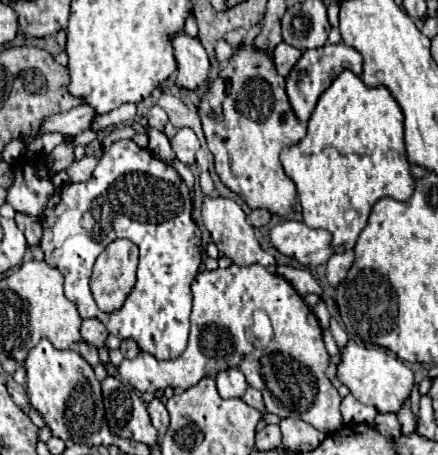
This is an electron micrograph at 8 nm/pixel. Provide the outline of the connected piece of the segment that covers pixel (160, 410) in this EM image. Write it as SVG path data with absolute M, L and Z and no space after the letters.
M154 398L148 404L148 414L150 414L150 420L152 420L154 428L158 430L160 438L162 438L164 432L166 432L166 428L168 428L168 410L166 410L166 406L158 398Z

